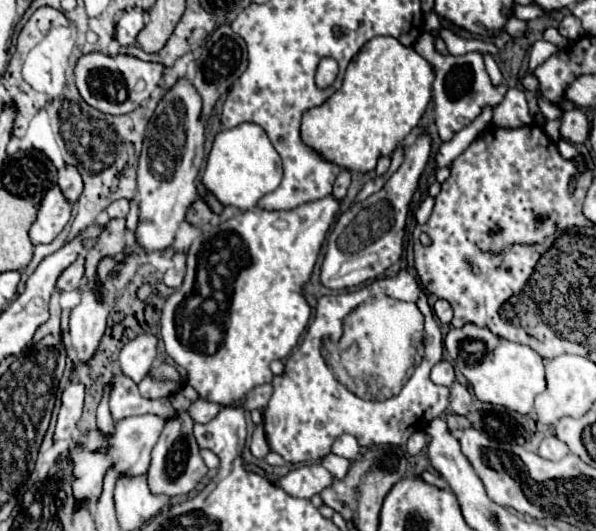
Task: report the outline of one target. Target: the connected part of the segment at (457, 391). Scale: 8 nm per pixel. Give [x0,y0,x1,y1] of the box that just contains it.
[449,382,471,414]

